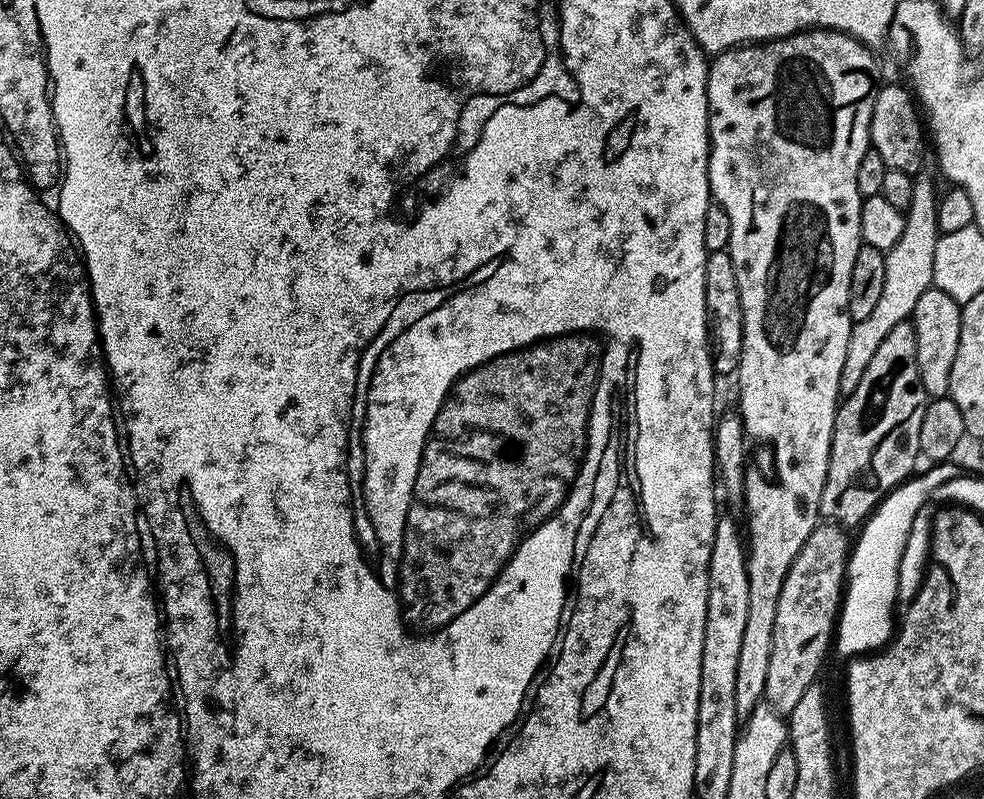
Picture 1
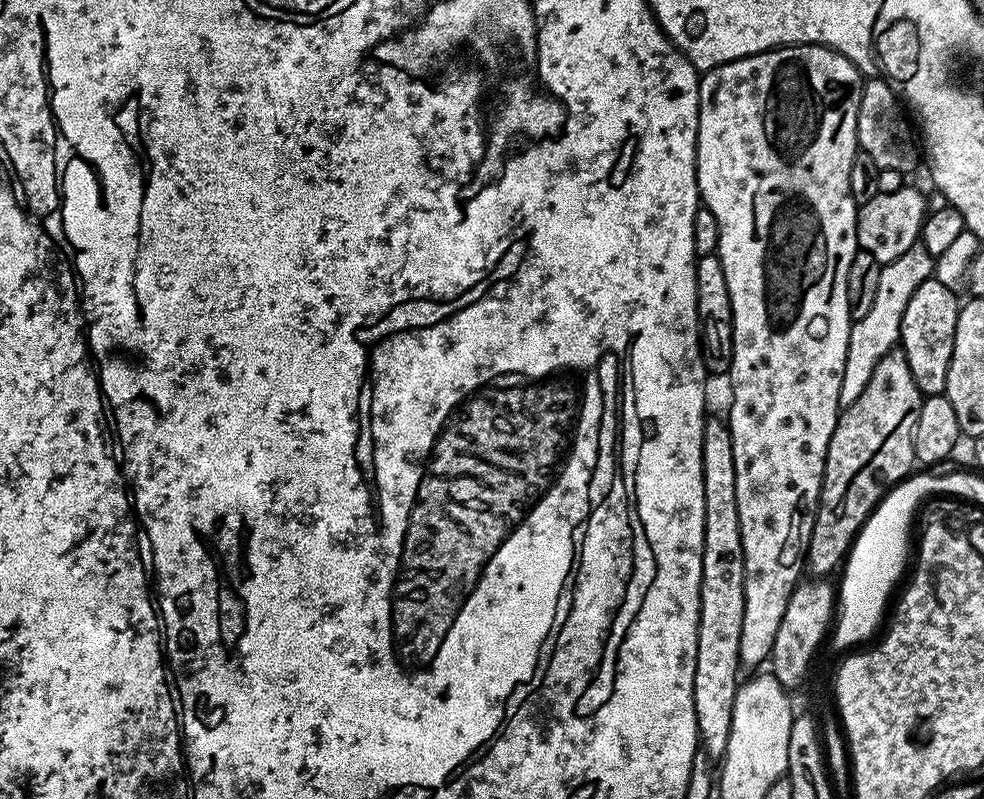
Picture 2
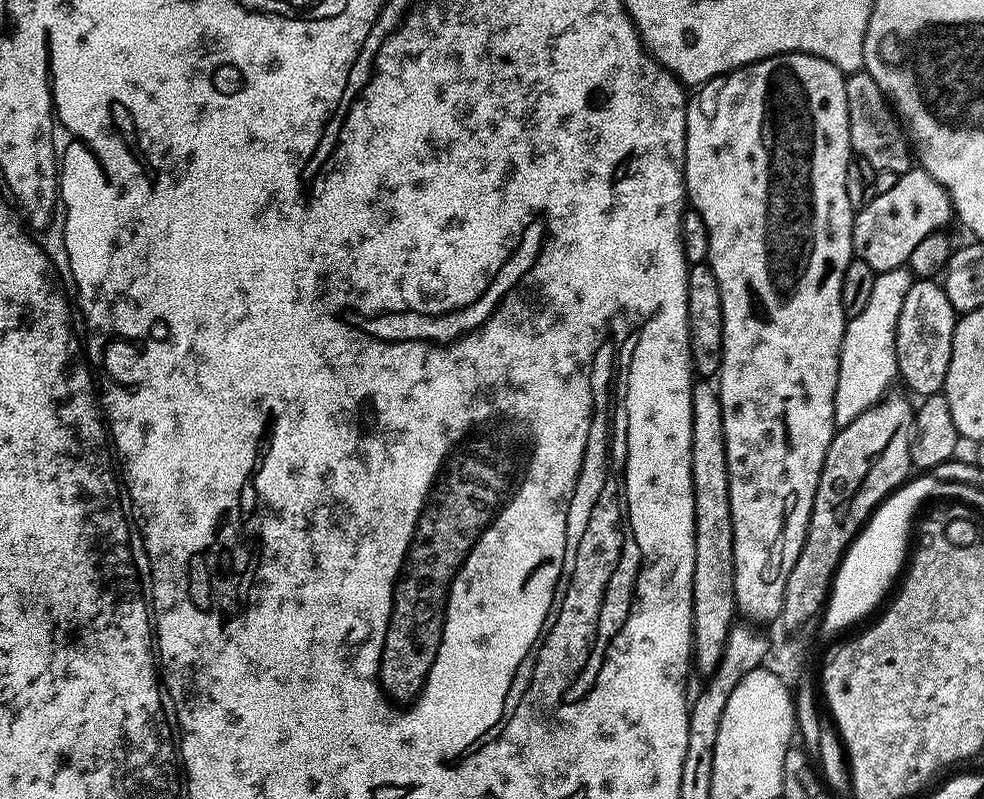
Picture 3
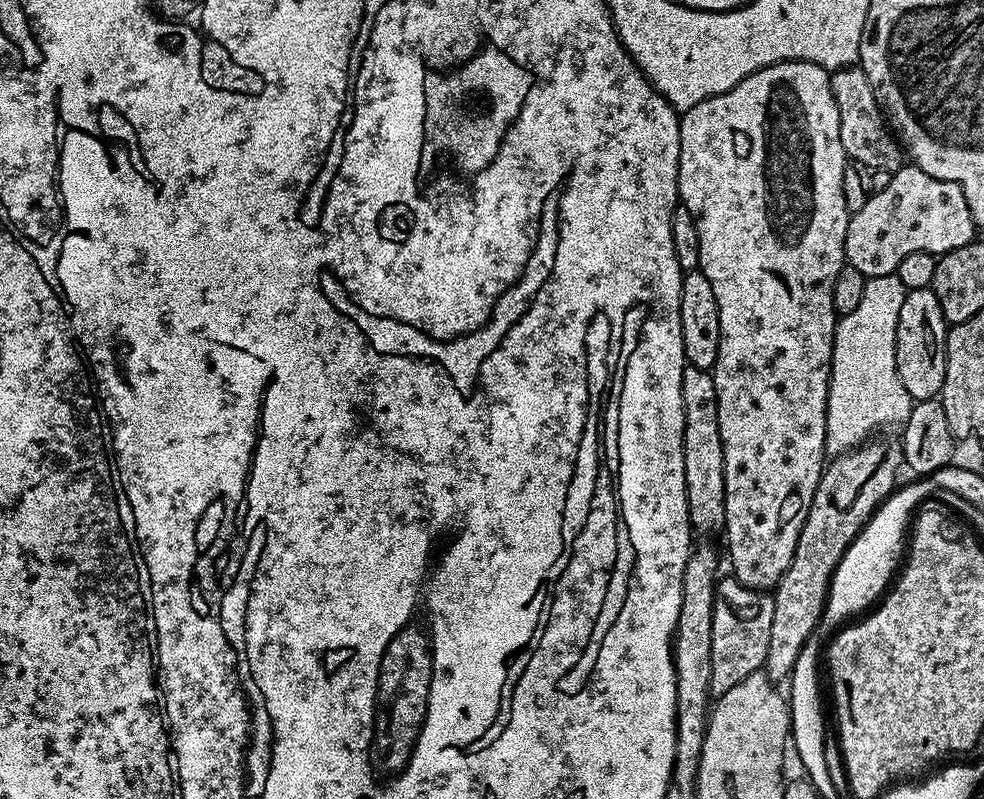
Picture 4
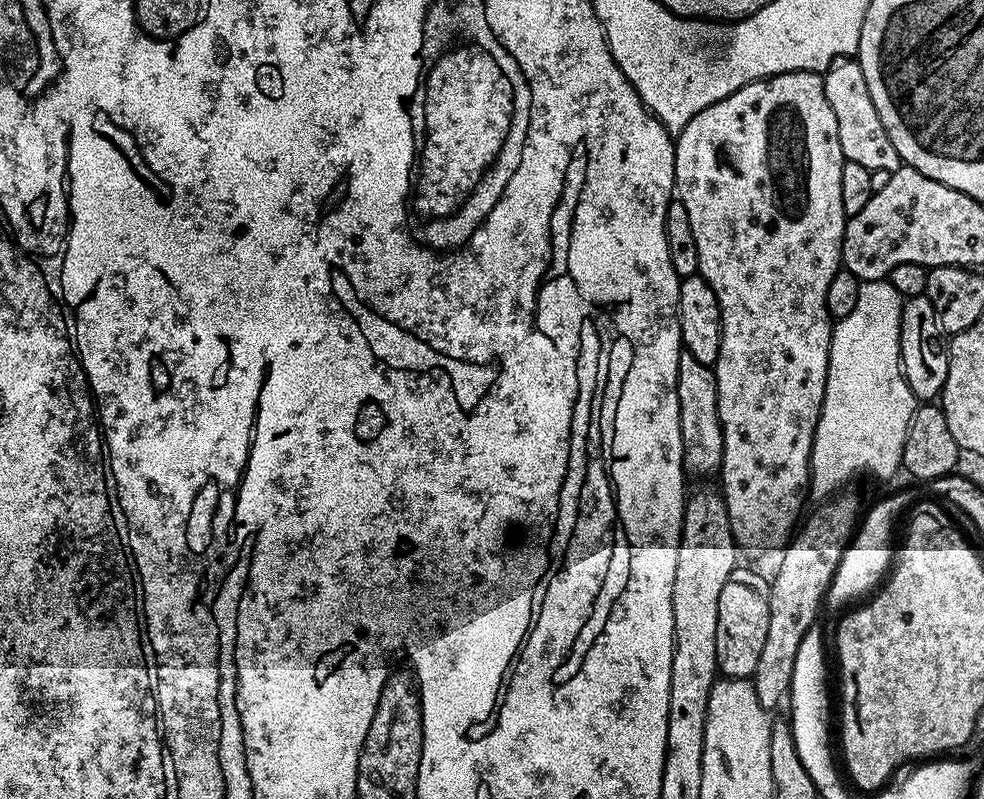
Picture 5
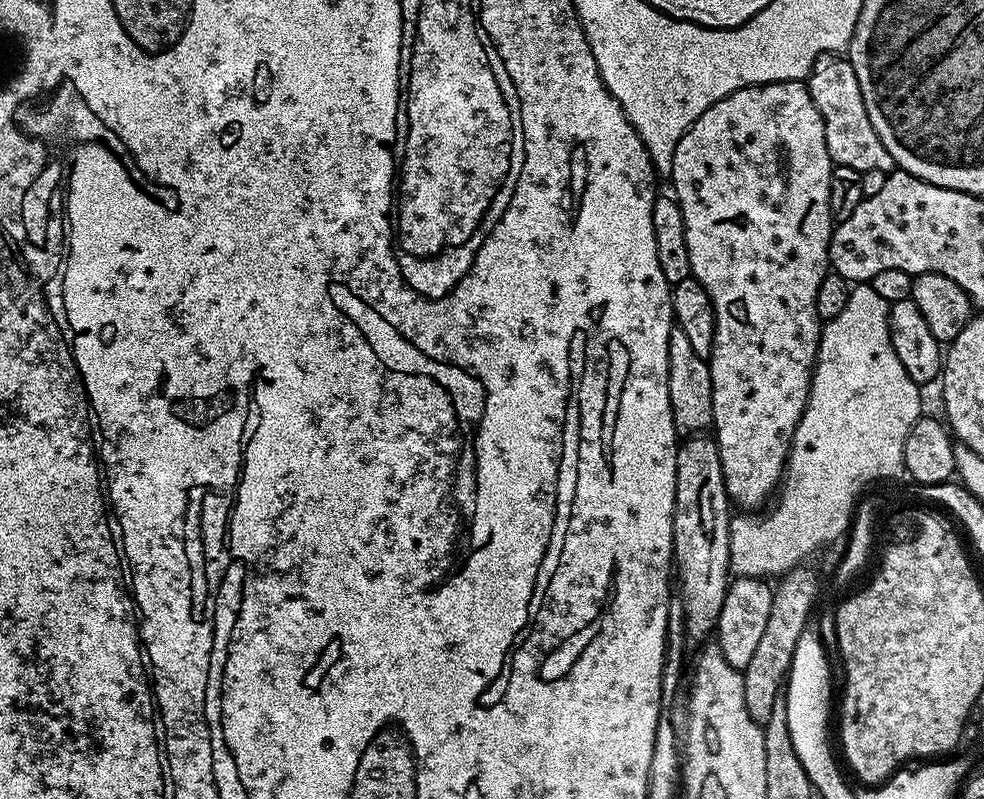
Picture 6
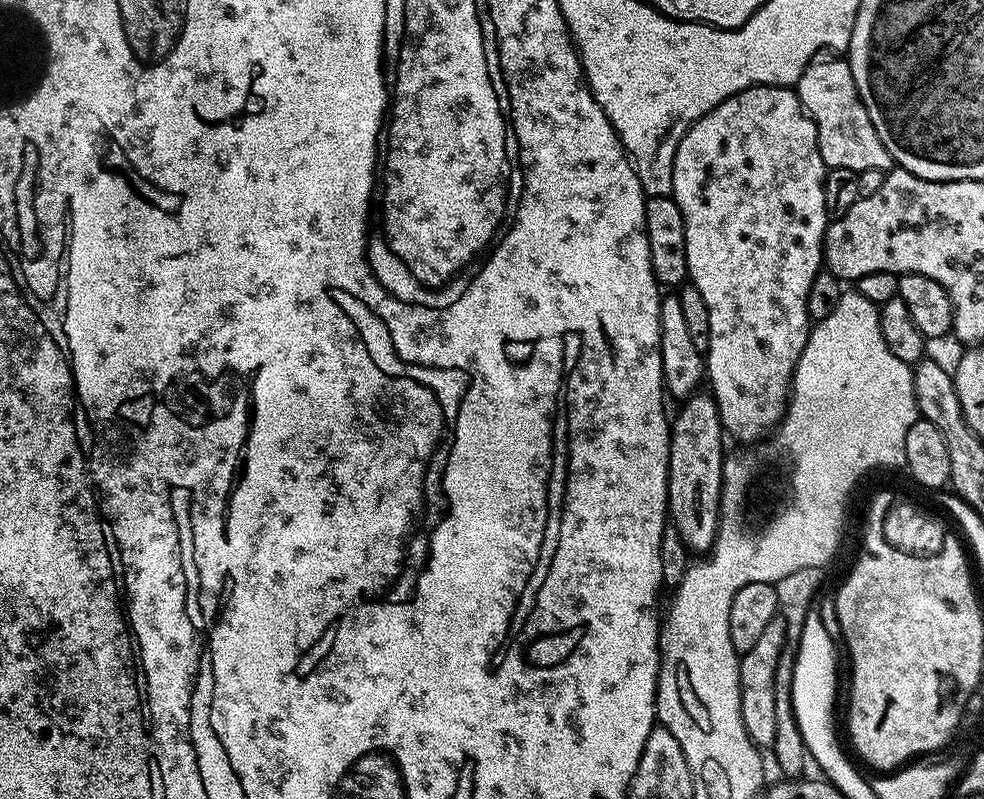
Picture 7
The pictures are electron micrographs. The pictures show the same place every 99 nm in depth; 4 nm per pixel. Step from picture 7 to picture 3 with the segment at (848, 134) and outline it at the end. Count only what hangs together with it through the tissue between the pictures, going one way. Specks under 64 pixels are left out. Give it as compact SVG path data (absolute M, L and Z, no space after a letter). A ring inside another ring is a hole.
M866 71L853 72L846 79L846 110L850 122L850 142L855 155L866 158L878 172L908 172L914 166L914 152L891 103Z

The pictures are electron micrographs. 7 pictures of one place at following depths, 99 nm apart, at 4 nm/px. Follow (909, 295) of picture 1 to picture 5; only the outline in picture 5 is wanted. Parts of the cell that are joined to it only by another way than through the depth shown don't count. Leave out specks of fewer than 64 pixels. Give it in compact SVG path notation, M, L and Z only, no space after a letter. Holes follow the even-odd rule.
M887 278L883 280L866 280L861 283L858 290L858 302L854 302L854 310L846 314L846 318L835 321L832 329L832 345L830 346L830 362L828 363L828 377L826 378L826 394L822 402L822 410L818 418L818 426L814 430L814 440L812 442L812 453L808 463L808 479L810 481L810 492L819 498L831 498L841 491L843 484L851 482L855 476L860 476L865 472L868 476L877 476L880 480L888 480L897 471L901 471L904 463L904 443L906 434L910 426L910 418L916 412L918 401L910 390L910 386L904 377L904 369L900 366L900 319L904 309L905 297L900 295L898 290Z

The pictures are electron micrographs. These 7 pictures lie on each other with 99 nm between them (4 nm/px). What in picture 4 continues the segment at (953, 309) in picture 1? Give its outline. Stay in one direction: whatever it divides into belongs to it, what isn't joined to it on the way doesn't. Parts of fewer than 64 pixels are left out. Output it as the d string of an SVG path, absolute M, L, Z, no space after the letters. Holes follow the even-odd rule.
M931 287L908 289L898 314L896 365L898 378L902 378L902 386L906 386L906 394L910 394L913 401L939 397L946 378L949 327L942 314L942 306L938 306L938 298Z

